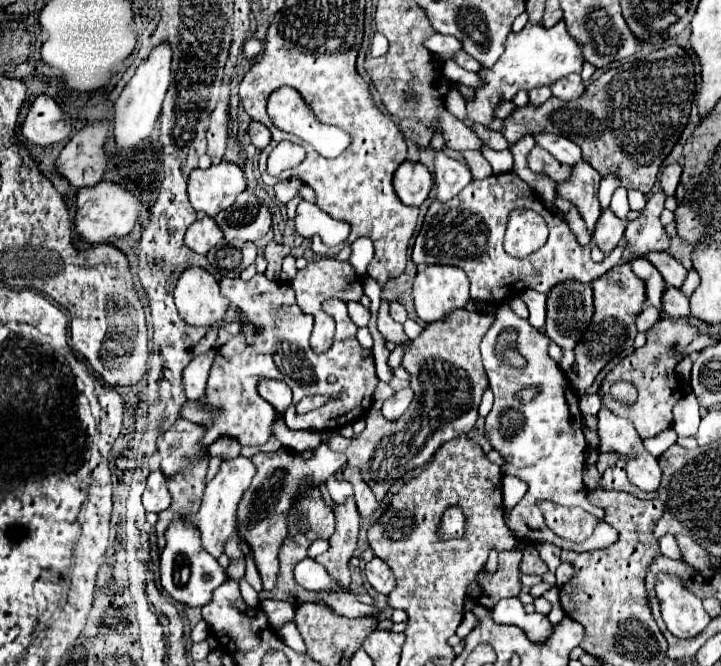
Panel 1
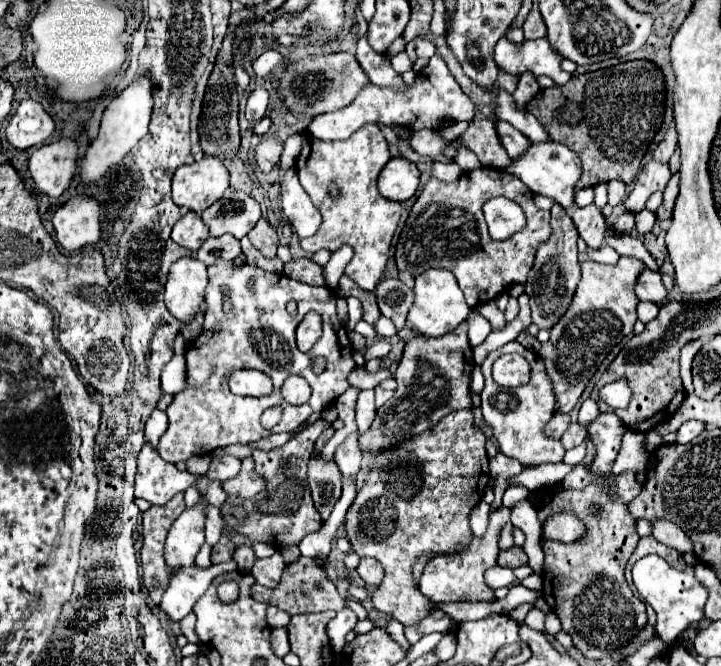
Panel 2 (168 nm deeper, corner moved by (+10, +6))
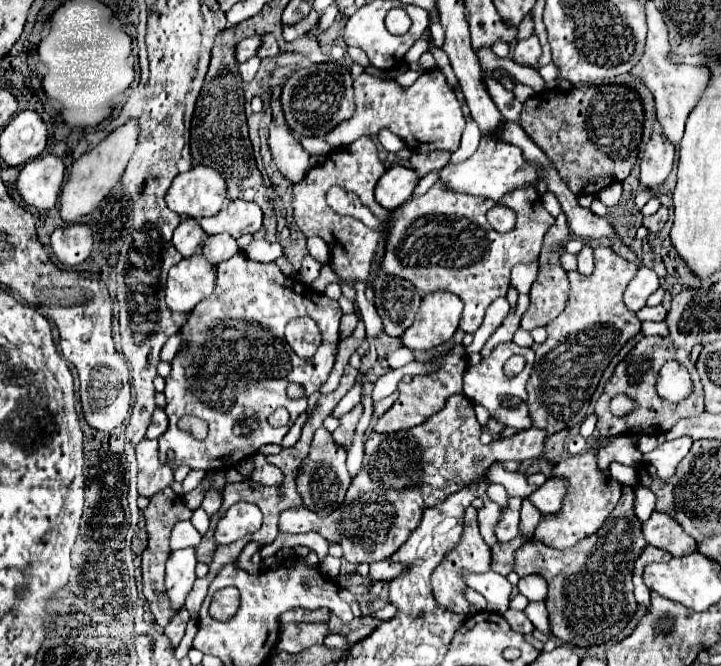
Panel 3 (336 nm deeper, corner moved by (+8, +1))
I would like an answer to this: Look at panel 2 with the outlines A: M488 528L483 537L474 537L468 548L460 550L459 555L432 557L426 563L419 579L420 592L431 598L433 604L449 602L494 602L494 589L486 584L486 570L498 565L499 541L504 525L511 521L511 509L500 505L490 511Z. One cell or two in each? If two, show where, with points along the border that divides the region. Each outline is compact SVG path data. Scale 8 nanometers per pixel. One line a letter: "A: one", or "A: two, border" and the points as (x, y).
A: one

